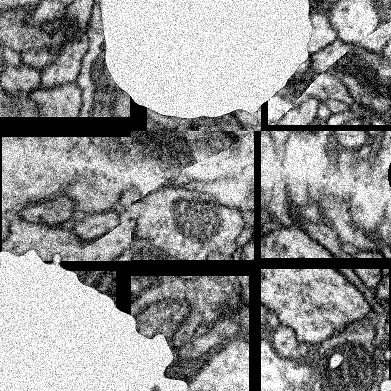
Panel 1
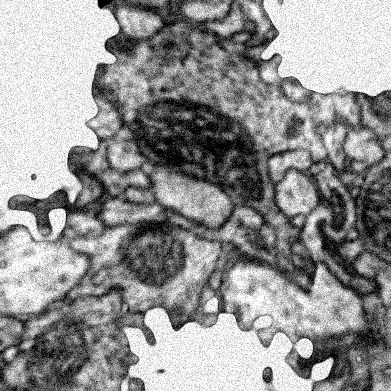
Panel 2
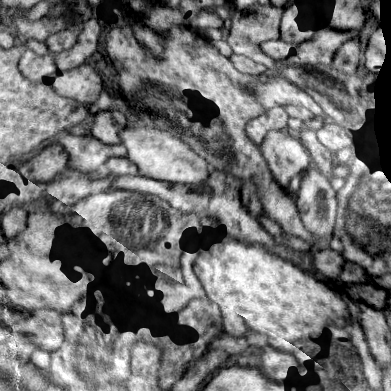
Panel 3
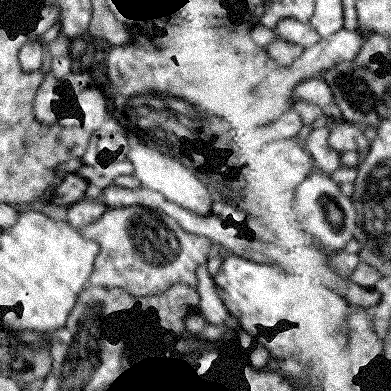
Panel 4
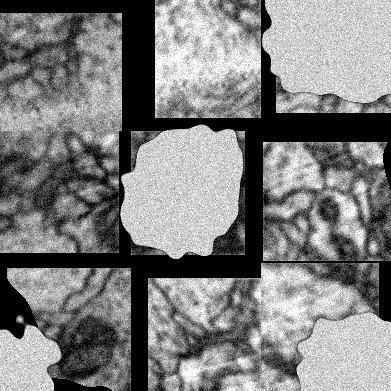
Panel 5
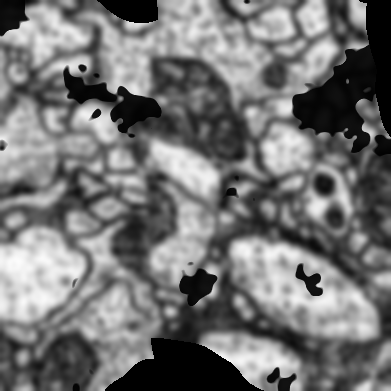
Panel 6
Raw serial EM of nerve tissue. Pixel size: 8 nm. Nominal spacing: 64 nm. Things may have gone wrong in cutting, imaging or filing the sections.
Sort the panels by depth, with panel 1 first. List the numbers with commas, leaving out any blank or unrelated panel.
1, 3, 4, 2, 6, 5

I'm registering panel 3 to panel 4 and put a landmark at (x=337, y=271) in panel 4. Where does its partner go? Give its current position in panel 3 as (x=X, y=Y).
(x=329, y=268)

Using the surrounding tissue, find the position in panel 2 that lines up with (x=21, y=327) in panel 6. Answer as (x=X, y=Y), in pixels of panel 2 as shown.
(x=10, y=319)

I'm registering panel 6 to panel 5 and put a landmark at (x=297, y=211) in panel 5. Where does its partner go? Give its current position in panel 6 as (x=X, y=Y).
(x=288, y=188)

